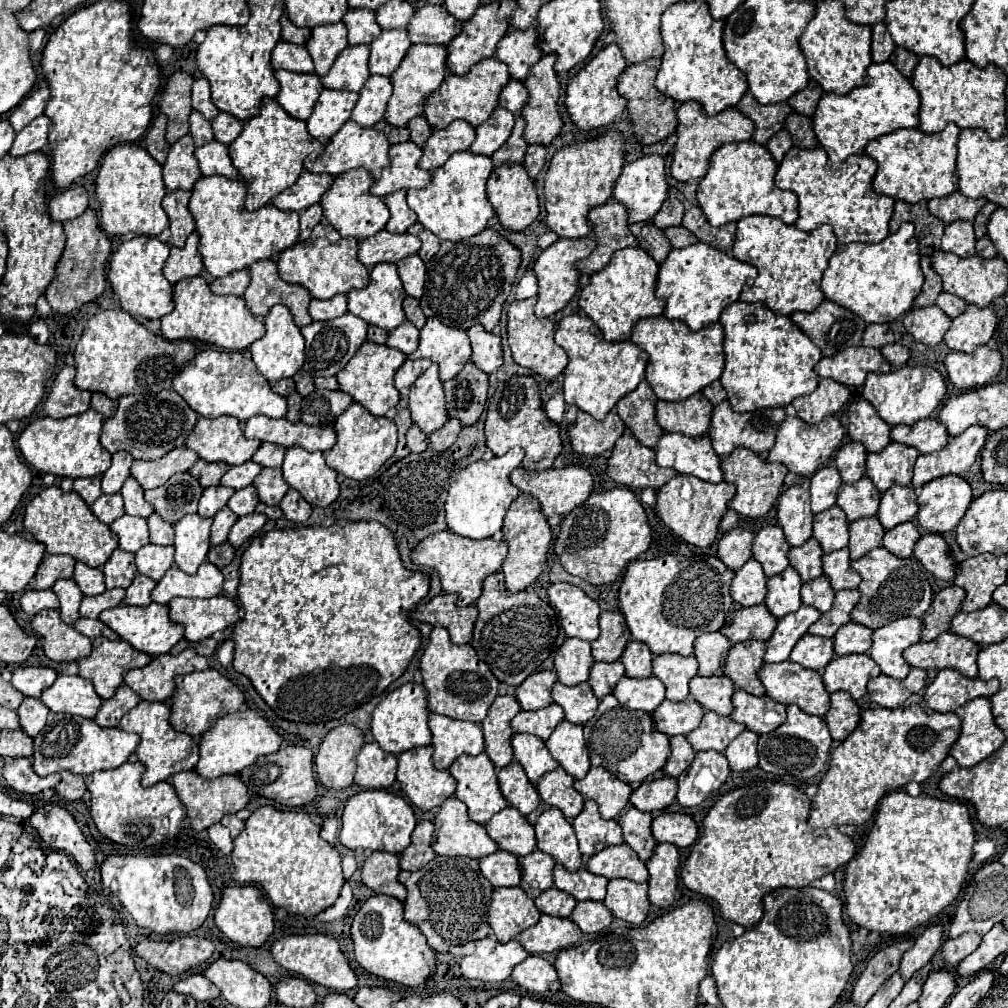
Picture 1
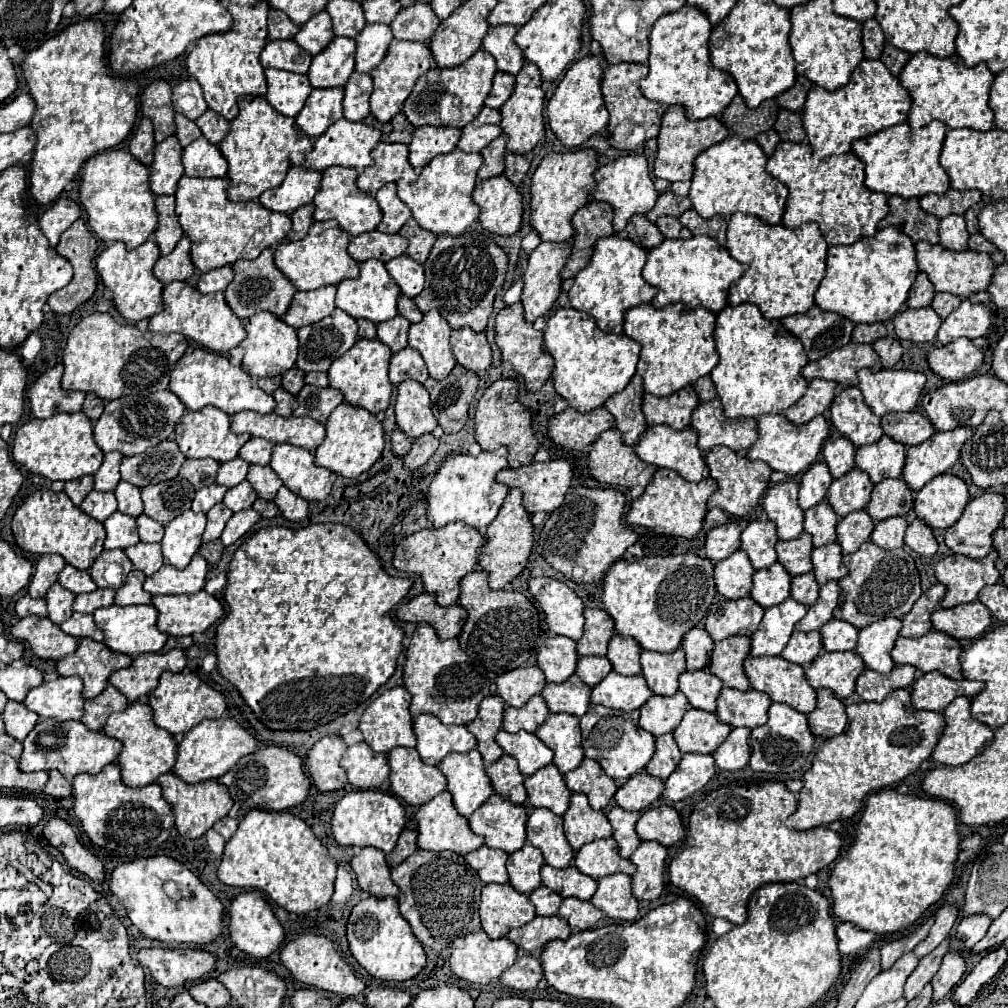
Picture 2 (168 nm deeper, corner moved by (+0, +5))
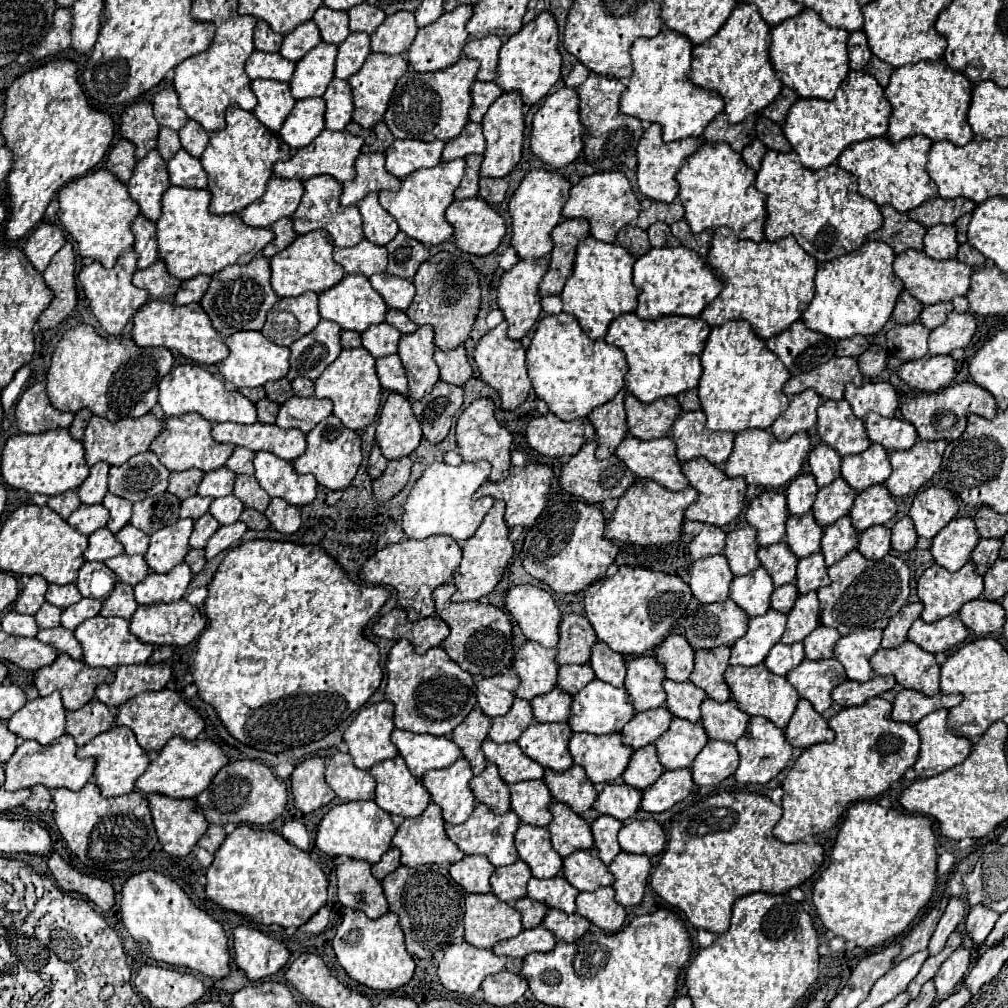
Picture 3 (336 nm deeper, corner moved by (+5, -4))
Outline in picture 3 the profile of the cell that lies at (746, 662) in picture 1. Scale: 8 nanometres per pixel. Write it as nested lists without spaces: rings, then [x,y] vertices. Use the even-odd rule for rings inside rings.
[[[725,646],[695,652],[695,668],[689,682],[705,690],[705,694],[715,702],[729,700],[729,688],[723,680],[723,670],[729,666],[729,654],[731,650]]]

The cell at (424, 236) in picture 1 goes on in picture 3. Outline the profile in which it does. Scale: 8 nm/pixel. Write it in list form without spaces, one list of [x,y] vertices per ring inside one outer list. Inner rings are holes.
[[[397,234],[385,248],[389,252],[389,266],[385,272],[407,280],[411,280],[417,268],[429,258],[429,250],[405,234]]]

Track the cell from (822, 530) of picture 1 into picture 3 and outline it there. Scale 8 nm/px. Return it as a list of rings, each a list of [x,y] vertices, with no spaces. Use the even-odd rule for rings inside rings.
[[[811,512],[801,514],[801,516],[789,516],[785,530],[787,530],[785,542],[797,558],[805,558],[819,550],[823,528],[817,526]]]

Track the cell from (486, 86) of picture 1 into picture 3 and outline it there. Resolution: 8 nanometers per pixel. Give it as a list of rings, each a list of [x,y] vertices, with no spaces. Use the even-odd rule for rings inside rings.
[[[461,58],[457,64],[419,74],[415,70],[407,70],[395,84],[393,96],[385,110],[383,122],[395,138],[415,138],[415,140],[453,140],[463,126],[467,124],[467,112],[471,106],[469,86],[475,82],[475,74],[479,64],[469,58]]]

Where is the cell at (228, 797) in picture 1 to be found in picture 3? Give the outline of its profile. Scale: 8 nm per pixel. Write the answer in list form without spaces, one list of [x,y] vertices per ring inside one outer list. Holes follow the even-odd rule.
[[[147,794],[147,802],[157,838],[163,850],[171,856],[187,856],[209,828],[209,822],[205,822],[201,810],[193,806],[193,800],[177,800],[161,794]]]

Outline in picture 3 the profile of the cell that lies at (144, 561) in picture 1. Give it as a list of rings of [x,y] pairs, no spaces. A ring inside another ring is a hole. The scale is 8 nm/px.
[[[115,556],[103,562],[109,570],[113,570],[117,574],[117,578],[125,584],[135,586],[137,582],[141,582],[147,574],[149,574],[149,566],[145,564],[145,560],[141,556]]]

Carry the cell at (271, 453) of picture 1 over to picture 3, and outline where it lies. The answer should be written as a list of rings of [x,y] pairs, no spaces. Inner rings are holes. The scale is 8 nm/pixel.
[[[235,448],[235,452],[231,454],[231,458],[227,460],[225,466],[235,474],[253,476],[253,452],[245,450],[245,448]]]

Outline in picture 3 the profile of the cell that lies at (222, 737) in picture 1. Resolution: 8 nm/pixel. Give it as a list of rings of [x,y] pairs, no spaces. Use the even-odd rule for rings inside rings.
[[[171,738],[151,760],[143,776],[135,782],[137,792],[141,794],[163,794],[171,798],[195,798],[209,786],[213,780],[213,774],[221,766],[225,766],[227,758],[221,752],[219,746],[215,746],[209,740],[183,740],[183,738]]]

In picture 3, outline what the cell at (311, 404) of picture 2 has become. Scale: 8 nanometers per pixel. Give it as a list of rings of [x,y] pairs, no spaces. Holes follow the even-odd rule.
[[[289,398],[277,412],[277,426],[279,428],[299,428],[301,432],[311,432],[321,420],[331,414],[333,404],[329,400],[319,398]]]

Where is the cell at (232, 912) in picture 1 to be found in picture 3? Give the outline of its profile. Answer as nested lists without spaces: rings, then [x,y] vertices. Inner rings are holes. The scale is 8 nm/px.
[[[237,926],[233,936],[235,962],[253,982],[279,972],[291,956],[283,942],[269,938],[267,934],[257,932],[251,926]]]

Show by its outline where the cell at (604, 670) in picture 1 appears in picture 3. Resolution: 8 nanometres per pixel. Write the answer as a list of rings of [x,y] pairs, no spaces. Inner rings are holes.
[[[581,664],[581,666],[559,666],[557,674],[557,686],[565,690],[567,694],[575,696],[579,690],[583,690],[591,680],[595,678],[591,666]]]

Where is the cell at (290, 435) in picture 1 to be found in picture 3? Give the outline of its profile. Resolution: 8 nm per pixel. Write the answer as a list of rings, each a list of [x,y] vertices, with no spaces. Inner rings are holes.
[[[255,422],[251,426],[245,424],[213,424],[211,432],[215,442],[229,442],[235,446],[249,448],[253,452],[265,450],[283,460],[295,460],[305,452],[305,434],[301,430],[283,430],[275,424]]]

